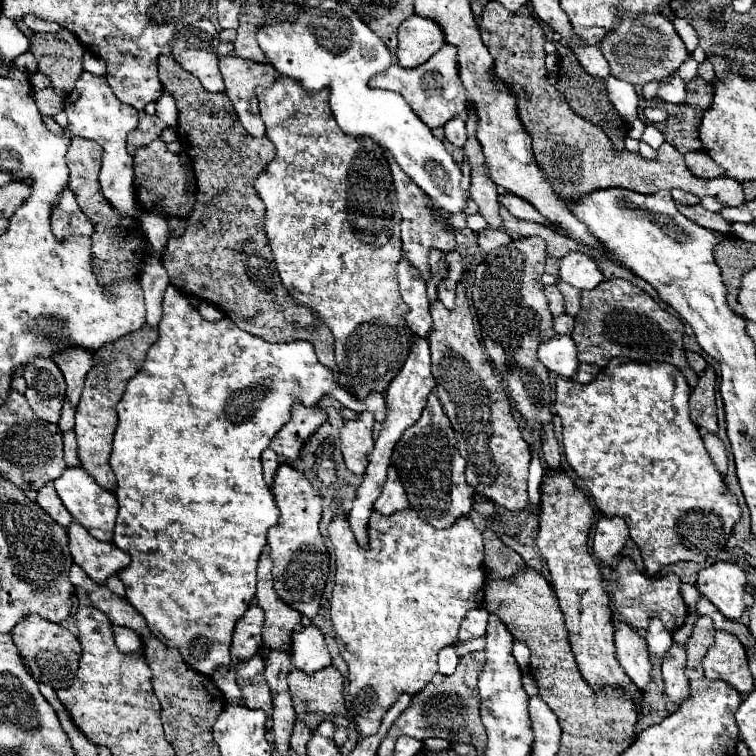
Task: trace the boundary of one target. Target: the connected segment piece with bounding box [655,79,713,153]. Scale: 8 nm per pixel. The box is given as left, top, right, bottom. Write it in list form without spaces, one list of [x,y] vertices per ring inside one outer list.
[[[697,79],[697,87],[695,87],[695,93],[691,93],[691,99],[695,99],[691,101],[691,105],[687,103],[677,105],[675,113],[673,115],[669,113],[667,121],[655,123],[655,127],[665,135],[665,141],[671,143],[679,153],[701,149],[697,129],[699,129],[703,109],[711,105],[713,85],[707,83],[705,87],[699,87],[699,79]]]

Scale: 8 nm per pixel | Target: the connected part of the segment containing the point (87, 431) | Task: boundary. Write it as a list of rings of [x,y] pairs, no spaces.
[[[143,325],[141,329],[119,337],[117,341],[111,341],[97,349],[93,353],[93,369],[85,377],[81,401],[77,405],[77,415],[75,415],[75,433],[77,433],[77,443],[79,443],[79,459],[81,467],[99,481],[103,489],[115,489],[115,475],[109,465],[109,455],[111,455],[111,437],[117,427],[117,403],[125,393],[127,381],[137,375],[141,369],[145,355],[149,347],[157,341],[159,331],[157,327]]]

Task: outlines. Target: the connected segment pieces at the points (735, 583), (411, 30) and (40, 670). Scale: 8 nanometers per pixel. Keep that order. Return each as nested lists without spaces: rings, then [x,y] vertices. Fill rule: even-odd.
[[[713,563],[697,575],[697,589],[707,597],[727,619],[739,619],[745,611],[745,571],[733,563]]]
[[[411,15],[399,25],[397,39],[399,39],[397,63],[409,69],[425,63],[445,43],[445,35],[441,33],[441,27],[417,15]]]
[[[33,615],[21,621],[21,625],[17,625],[17,629],[13,629],[11,635],[17,649],[27,659],[31,673],[37,681],[53,687],[55,691],[67,689],[75,681],[77,669],[79,669],[79,657],[81,657],[81,643],[69,629],[61,625],[53,625],[51,621],[45,621],[43,617]]]

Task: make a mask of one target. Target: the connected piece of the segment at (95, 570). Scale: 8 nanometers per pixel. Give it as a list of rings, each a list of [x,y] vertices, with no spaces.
[[[77,521],[69,525],[67,533],[73,561],[99,585],[103,585],[109,575],[119,573],[131,561],[131,557],[117,549],[113,543],[97,541],[91,537],[81,525],[77,525]]]

